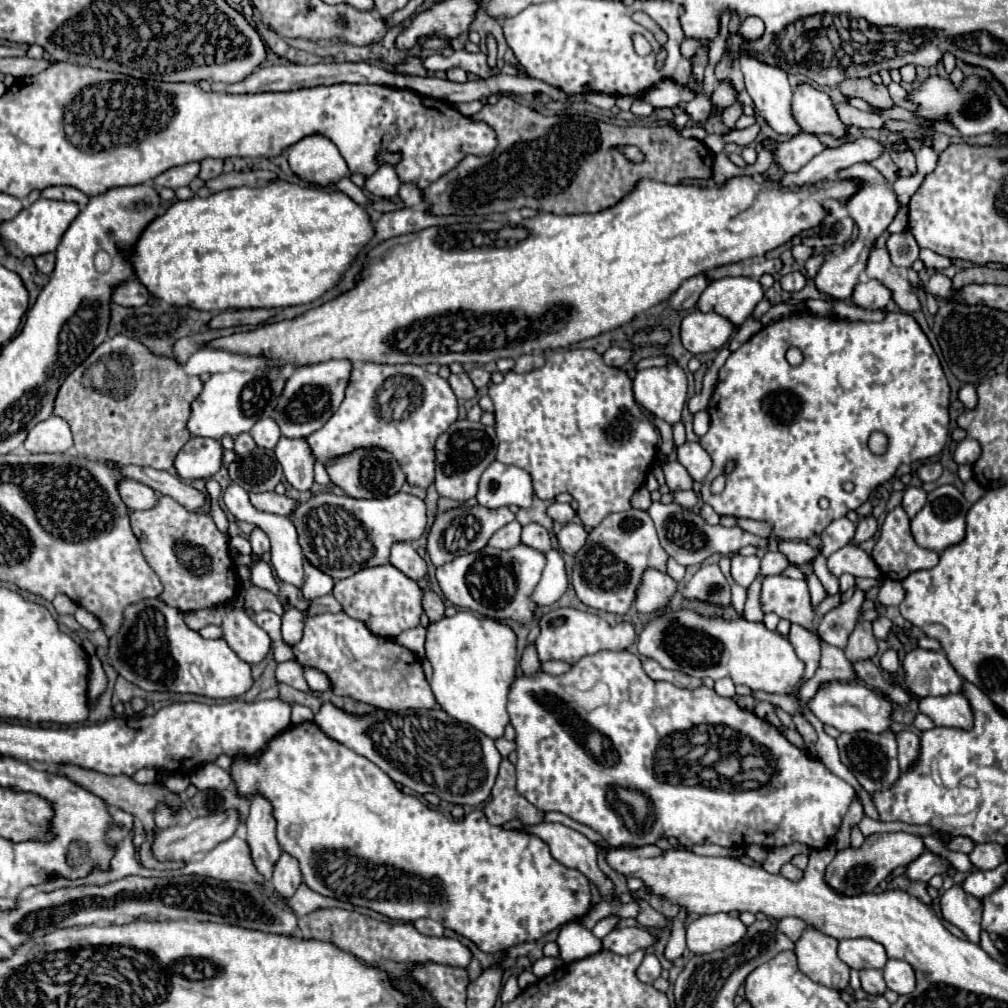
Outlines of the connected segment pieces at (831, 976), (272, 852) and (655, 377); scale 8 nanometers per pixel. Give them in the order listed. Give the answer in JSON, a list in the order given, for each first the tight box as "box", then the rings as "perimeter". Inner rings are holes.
[{"box":[793,927,849,989],"perimeter":[[[805,927],[793,949],[799,969],[813,981],[833,989],[849,985],[849,967],[837,957],[837,939]]]},{"box":[245,795,281,877],"perimeter":[[[253,795],[251,799],[251,811],[245,821],[247,827],[247,841],[253,853],[253,863],[265,877],[271,877],[273,865],[277,863],[277,857],[281,855],[281,847],[275,837],[275,819],[273,819],[273,807],[269,799],[261,795]]]},{"box":[633,363,687,425],"perimeter":[[[675,363],[641,369],[633,381],[633,395],[641,407],[675,425],[681,421],[681,411],[687,401],[685,371]]]}]

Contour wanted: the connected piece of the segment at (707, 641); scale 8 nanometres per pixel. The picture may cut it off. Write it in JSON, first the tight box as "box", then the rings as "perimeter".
{"box":[637,609,803,693],"perimeter":[[[679,609],[679,611],[657,611],[651,615],[651,619],[645,623],[643,631],[639,633],[639,641],[637,641],[637,649],[643,657],[655,659],[661,667],[665,669],[675,669],[675,671],[683,671],[691,677],[711,677],[713,681],[721,679],[721,677],[729,677],[735,685],[747,685],[753,691],[765,691],[765,693],[793,693],[793,687],[797,683],[801,683],[801,675],[803,675],[803,661],[795,655],[793,645],[781,637],[777,631],[769,631],[763,623],[755,623],[755,621],[747,621],[743,617],[735,617],[735,619],[725,619],[719,615],[699,615],[691,609]]]}

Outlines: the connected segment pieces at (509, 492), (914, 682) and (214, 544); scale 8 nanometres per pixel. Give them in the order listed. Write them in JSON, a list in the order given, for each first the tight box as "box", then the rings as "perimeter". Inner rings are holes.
[{"box":[477,461,533,509],"perimeter":[[[493,461],[493,465],[489,465],[489,469],[485,469],[485,473],[481,475],[477,501],[489,509],[505,505],[531,507],[533,501],[531,475],[525,469]]]},{"box":[903,649,963,697],"perimeter":[[[913,649],[905,655],[903,663],[905,689],[917,697],[959,693],[963,679],[957,675],[943,651]]]},{"box":[129,495,239,613],"perimeter":[[[159,495],[155,507],[129,513],[131,527],[139,539],[139,547],[151,569],[163,583],[161,599],[183,613],[191,613],[209,605],[225,605],[239,587],[233,559],[225,549],[227,533],[221,533],[209,513],[185,509],[171,497]]]}]

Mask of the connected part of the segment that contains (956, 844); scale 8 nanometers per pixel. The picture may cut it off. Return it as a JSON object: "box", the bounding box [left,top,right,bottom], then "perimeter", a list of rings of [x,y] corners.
{"box":[947,837,975,853],"perimeter":[[[951,837],[951,841],[947,843],[947,847],[949,847],[951,851],[963,851],[963,853],[969,853],[969,851],[975,847],[975,843],[969,841],[967,837]]]}

